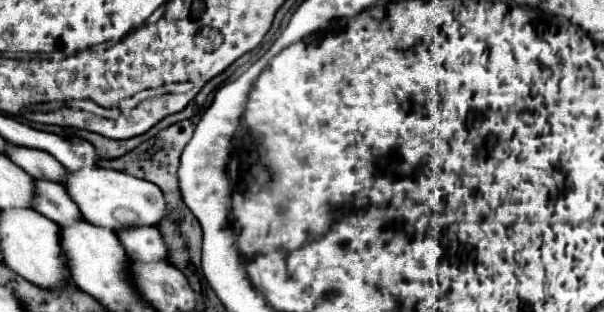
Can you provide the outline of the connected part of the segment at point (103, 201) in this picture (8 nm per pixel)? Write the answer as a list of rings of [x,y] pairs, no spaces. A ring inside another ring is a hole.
[[[93,167],[83,171],[69,171],[69,185],[65,185],[65,189],[69,189],[73,201],[81,205],[81,213],[85,213],[89,223],[111,229],[115,233],[137,225],[155,227],[167,213],[167,201],[157,185],[113,169]]]

